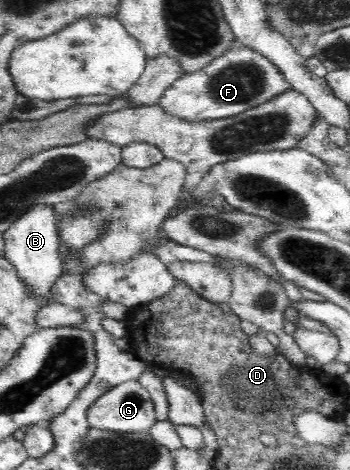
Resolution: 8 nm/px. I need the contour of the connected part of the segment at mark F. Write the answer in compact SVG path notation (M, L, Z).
M238 46L213 60L207 68L178 78L162 94L158 106L166 115L187 123L205 123L228 118L264 104L292 87L280 75L279 69L267 58L249 48Z

